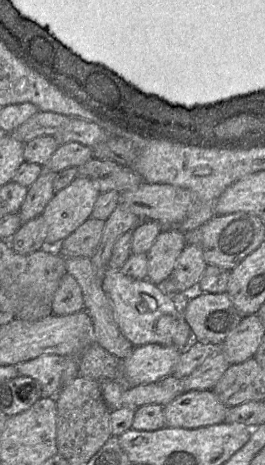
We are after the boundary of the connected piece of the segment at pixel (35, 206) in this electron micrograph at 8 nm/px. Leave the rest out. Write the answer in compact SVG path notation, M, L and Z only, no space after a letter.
M44 171L28 188L27 195L19 209L22 224L42 214L49 201L54 196L53 182L58 172Z

